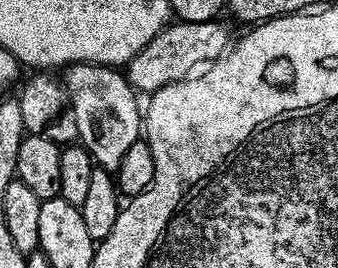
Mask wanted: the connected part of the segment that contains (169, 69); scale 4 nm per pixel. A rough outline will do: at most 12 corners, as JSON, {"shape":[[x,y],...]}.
{"shape":[[221,19],[170,23],[129,60],[142,94],[196,74],[225,54]]}

